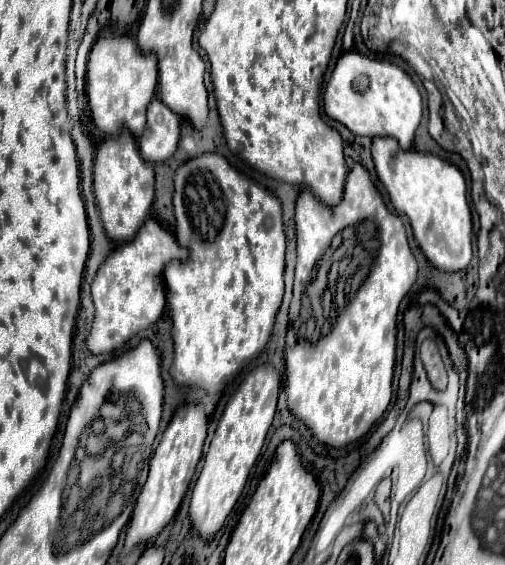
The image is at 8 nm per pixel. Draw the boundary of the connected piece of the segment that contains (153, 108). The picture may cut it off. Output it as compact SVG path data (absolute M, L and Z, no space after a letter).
M158 97L148 105L146 127L138 139L140 153L146 161L166 161L174 155L180 139L180 115L172 113Z

